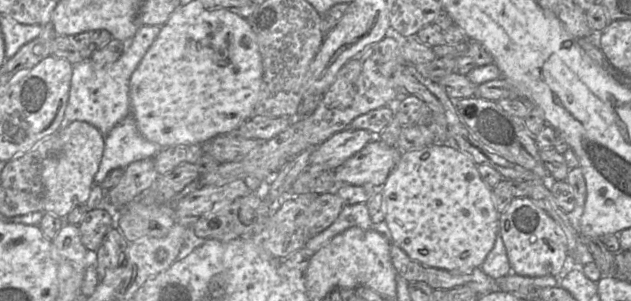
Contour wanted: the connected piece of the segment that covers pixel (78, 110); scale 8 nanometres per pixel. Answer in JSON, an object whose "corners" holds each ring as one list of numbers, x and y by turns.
{"corners":[[140,25,126,49,114,63,97,65,90,59,73,64,69,98,60,128,73,121,84,121,106,136,114,126,130,114,130,77,158,36,161,26]]}

